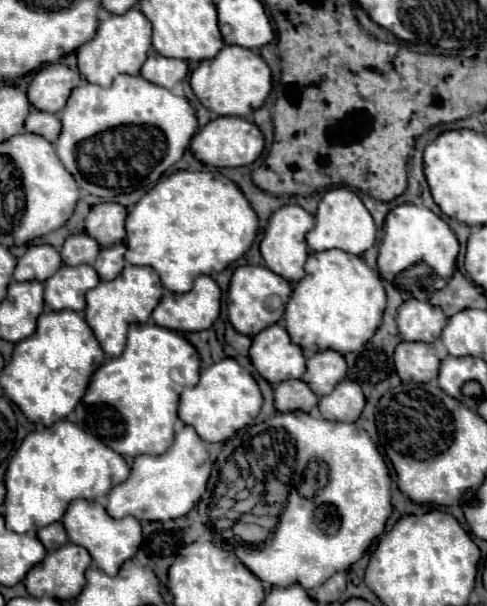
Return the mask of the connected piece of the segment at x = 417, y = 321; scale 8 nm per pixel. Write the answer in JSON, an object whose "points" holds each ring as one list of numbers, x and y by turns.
{"points":[[410,298,400,306,396,322,402,340,434,342,436,338,440,338,448,318,438,306]]}

